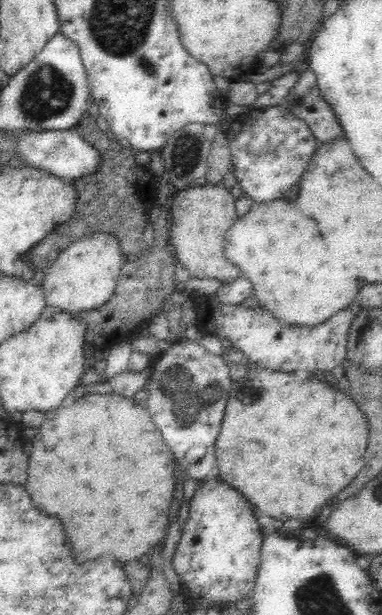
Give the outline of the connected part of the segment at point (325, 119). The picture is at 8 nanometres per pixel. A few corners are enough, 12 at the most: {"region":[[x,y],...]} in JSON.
{"region":[[301,70],[277,106],[307,123],[319,142],[343,136],[319,93],[315,73]]}

